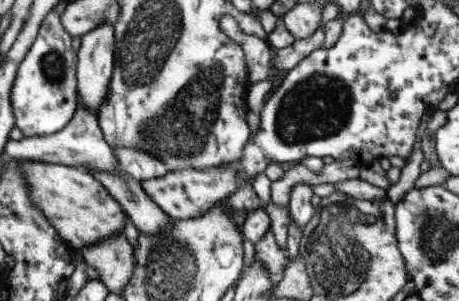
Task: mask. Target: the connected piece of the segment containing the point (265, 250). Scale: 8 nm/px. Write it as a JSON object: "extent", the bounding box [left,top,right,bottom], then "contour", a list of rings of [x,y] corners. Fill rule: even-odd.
{"extent":[254,228,288,285],"contour":[[[270,228],[254,243],[254,258],[260,261],[260,264],[266,269],[268,278],[272,281],[272,285],[281,279],[283,270],[287,265],[288,258],[285,257],[281,249],[275,243]]]}

